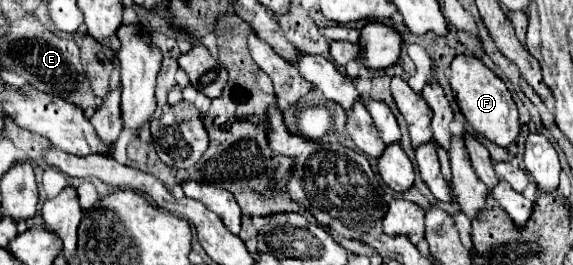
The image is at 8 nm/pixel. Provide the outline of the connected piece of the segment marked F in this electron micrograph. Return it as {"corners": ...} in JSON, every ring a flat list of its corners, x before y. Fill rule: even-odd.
{"corners":[[458,54,452,60,450,70,452,70,450,86,452,86,452,92,456,96,456,102,464,114,466,122,472,128,476,128,478,134,496,142,502,148,508,148,512,142,516,142,516,138,520,134,520,130,518,130,518,108,512,100,510,90,506,88,506,84,490,68,486,68,476,56]]}

